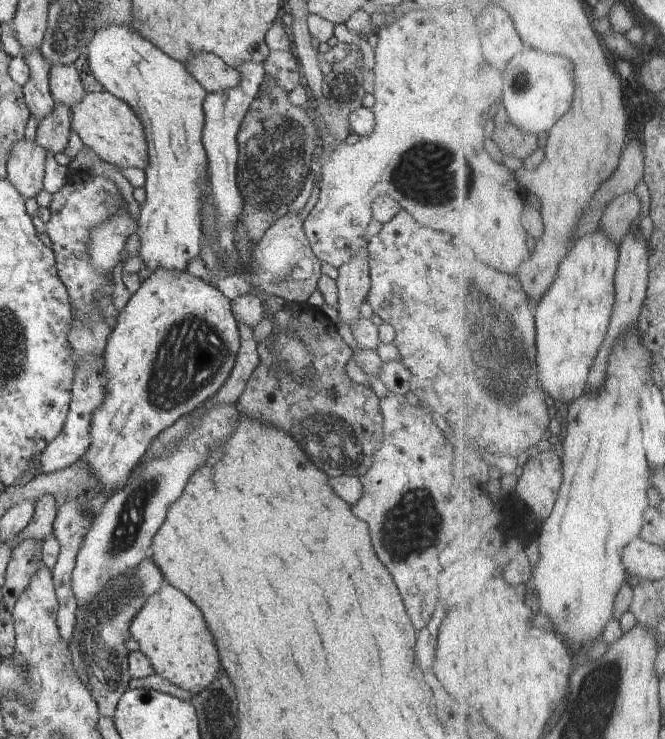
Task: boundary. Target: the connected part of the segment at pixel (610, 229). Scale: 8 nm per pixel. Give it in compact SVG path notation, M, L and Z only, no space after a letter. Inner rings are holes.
M628 193L616 199L605 212L600 220L600 227L605 233L621 245L629 233L633 230L630 223L640 217L644 210L644 204L640 196Z

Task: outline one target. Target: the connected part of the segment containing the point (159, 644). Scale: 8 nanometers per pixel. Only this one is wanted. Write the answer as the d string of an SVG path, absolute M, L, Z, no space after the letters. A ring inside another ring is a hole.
M163 582L160 589L146 598L128 632L130 638L138 642L139 649L152 663L155 672L188 692L202 692L220 670L216 644L200 610L168 582Z

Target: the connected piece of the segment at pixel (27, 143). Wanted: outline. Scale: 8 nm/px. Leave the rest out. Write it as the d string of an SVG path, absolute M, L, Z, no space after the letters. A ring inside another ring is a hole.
M20 139L7 158L7 177L26 198L35 198L43 189L47 150L36 141Z

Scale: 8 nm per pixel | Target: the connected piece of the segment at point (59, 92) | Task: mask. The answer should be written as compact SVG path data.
M74 63L51 66L49 87L55 102L68 105L69 108L78 104L86 94L80 73Z

